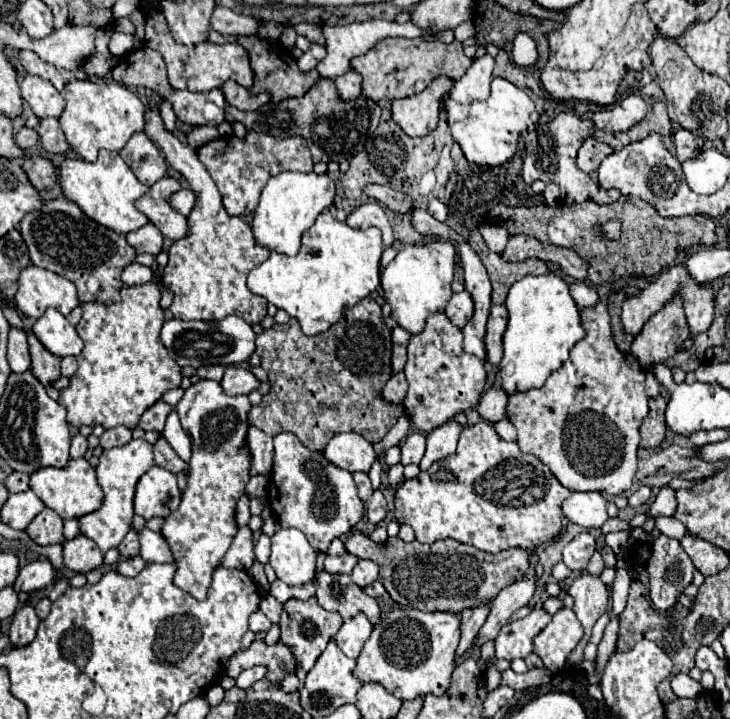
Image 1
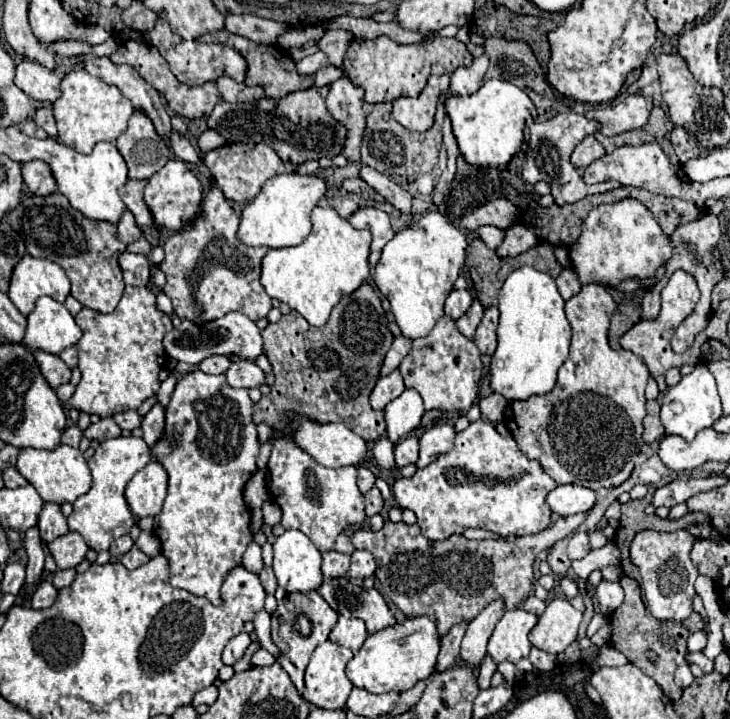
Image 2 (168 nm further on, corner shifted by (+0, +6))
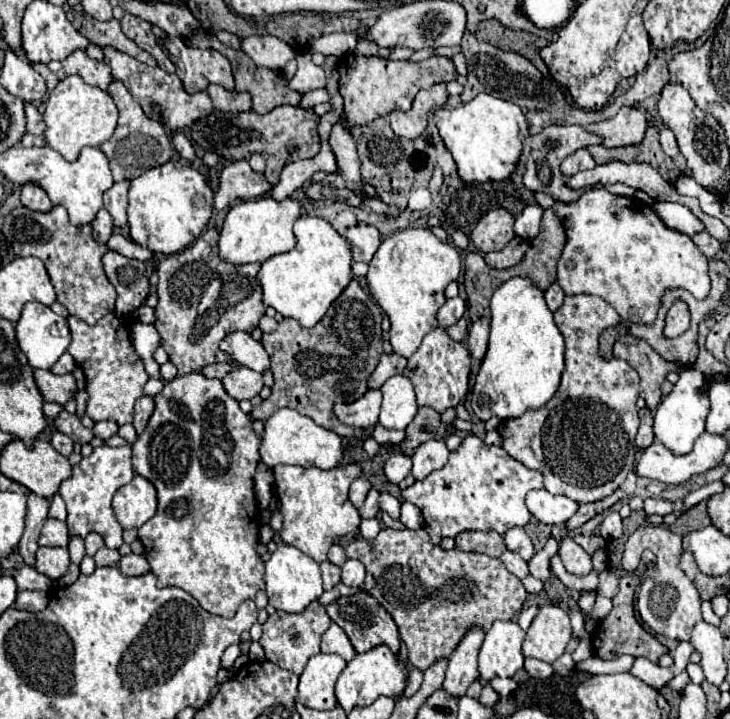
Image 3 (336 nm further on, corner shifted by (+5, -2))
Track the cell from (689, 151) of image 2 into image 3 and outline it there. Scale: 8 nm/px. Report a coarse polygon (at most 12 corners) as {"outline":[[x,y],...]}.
{"outline":[[661,129],[661,147],[675,161],[675,165],[689,175],[673,131]]}

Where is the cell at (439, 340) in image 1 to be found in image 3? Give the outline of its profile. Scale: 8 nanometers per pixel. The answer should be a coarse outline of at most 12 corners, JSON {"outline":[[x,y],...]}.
{"outline":[[443,327],[423,339],[403,375],[419,405],[443,413],[469,391],[467,347]]}

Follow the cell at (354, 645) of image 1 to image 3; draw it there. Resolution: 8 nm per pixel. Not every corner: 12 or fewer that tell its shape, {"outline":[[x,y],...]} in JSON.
{"outline":[[337,623],[323,633],[323,653],[345,661],[355,655],[349,637]]}

